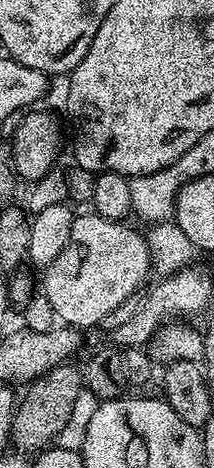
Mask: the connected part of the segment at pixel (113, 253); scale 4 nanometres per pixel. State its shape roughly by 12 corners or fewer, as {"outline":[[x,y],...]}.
{"outline":[[74,215],[39,280],[56,319],[96,329],[151,273],[128,223]]}

